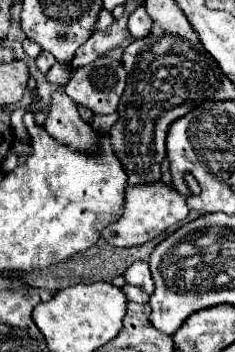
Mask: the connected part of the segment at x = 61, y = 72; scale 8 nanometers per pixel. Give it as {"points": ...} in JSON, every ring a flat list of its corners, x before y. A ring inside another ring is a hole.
{"points":[[55,64,51,70,49,70,49,74,45,74,47,76,47,80,49,82,53,82,53,84,57,84,57,86,65,86,65,82,69,80,69,68,67,68,67,64]]}

